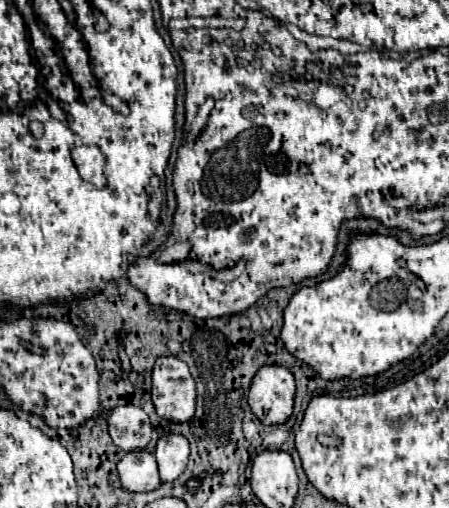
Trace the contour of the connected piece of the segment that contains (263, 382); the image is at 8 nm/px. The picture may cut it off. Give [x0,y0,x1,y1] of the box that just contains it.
[249,366,293,424]

